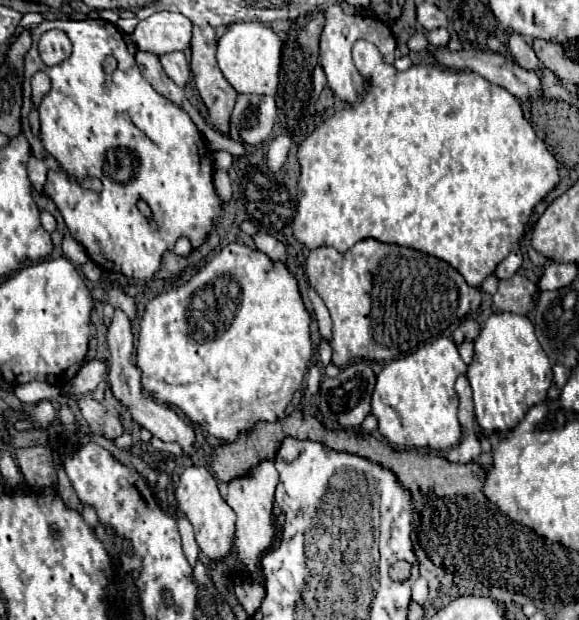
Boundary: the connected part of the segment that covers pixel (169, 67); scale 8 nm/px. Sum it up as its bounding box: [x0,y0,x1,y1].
[161,51,191,89]

